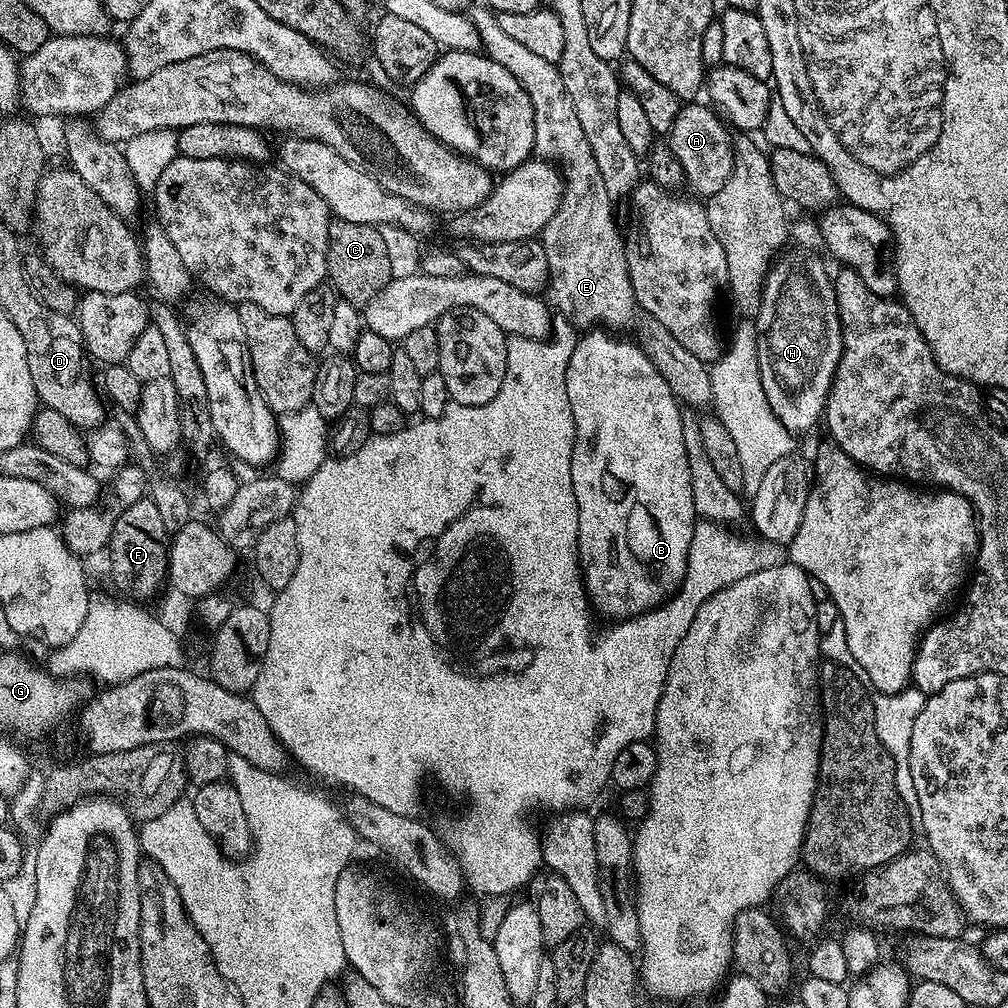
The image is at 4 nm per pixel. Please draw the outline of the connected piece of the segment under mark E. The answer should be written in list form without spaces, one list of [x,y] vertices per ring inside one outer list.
[[[481,6],[476,13],[471,13],[470,19],[480,35],[483,55],[498,62],[498,66],[506,66],[518,78],[522,90],[530,94],[530,106],[534,106],[535,155],[557,165],[564,177],[560,205],[542,233],[548,263],[546,288],[552,291],[551,307],[580,330],[593,326],[617,330],[623,324],[631,325],[636,299],[630,286],[622,232],[619,227],[616,229],[616,216],[612,213],[614,197],[606,190],[606,182],[602,182],[590,142],[582,134],[582,122],[574,114],[574,102],[570,102],[570,94],[562,86],[559,67],[510,38],[487,7]]]

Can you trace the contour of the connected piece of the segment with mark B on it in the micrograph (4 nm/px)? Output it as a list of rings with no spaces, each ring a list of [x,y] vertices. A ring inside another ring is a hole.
[[[588,330],[577,339],[574,354],[566,366],[566,398],[570,398],[570,414],[574,414],[574,446],[570,458],[570,482],[574,486],[574,502],[578,506],[578,540],[576,553],[580,555],[580,573],[584,575],[584,588],[588,592],[588,602],[597,613],[612,616],[613,619],[627,619],[648,612],[663,603],[680,587],[688,569],[690,542],[698,523],[694,510],[694,494],[690,494],[690,465],[686,463],[686,442],[682,442],[682,420],[680,404],[670,390],[666,378],[654,370],[654,362],[646,358],[640,345],[628,340],[615,340],[608,330]]]

